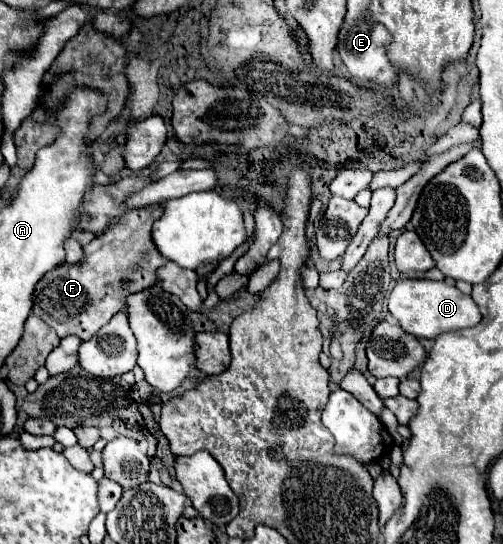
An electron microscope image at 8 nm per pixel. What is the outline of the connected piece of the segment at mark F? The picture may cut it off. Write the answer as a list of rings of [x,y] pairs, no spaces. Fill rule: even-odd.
[[[160,205],[128,211],[128,219],[124,219],[124,223],[108,227],[108,231],[96,235],[82,247],[84,255],[76,265],[62,263],[46,273],[34,287],[32,313],[48,323],[60,339],[76,335],[82,341],[88,341],[100,327],[124,309],[128,295],[154,285],[156,269],[166,263],[150,237],[150,229],[160,215]]]

